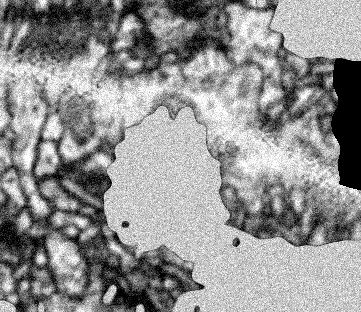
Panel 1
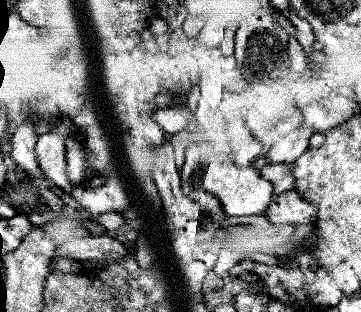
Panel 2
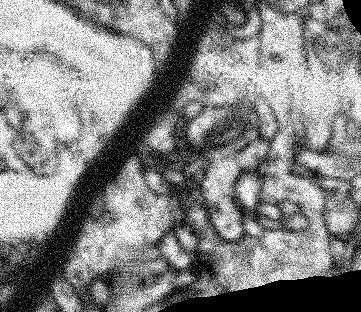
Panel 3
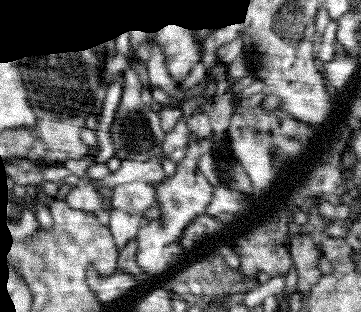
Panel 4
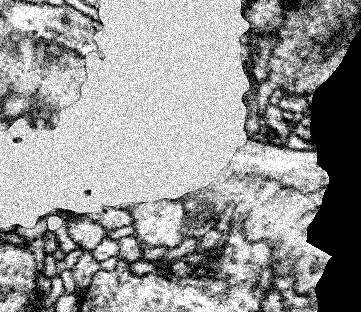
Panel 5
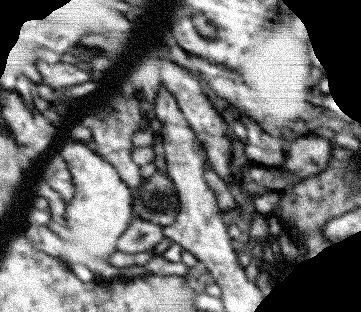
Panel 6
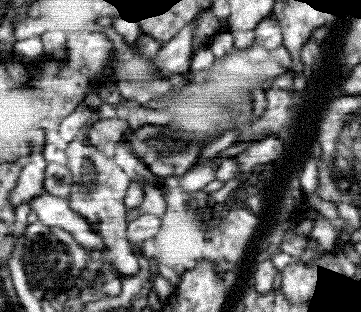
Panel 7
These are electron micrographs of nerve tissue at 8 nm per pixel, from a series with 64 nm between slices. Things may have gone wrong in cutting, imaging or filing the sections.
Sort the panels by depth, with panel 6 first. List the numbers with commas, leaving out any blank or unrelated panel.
6, 5, 2, 4, 7, 1, 3

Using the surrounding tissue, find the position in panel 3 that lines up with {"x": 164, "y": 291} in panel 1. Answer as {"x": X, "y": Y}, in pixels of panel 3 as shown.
{"x": 137, "y": 292}

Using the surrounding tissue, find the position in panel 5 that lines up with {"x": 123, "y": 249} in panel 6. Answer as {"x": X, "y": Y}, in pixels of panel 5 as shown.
{"x": 197, "y": 229}

